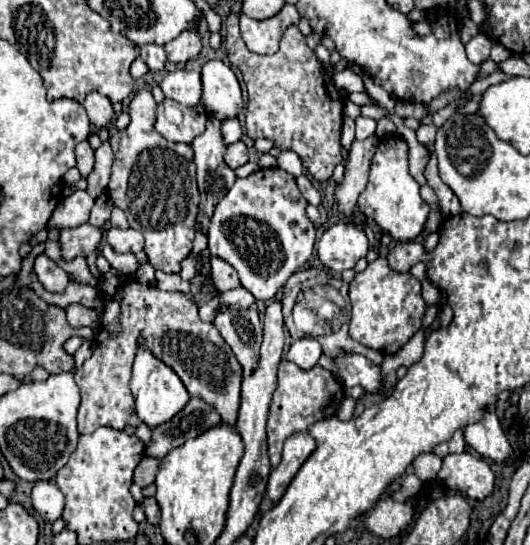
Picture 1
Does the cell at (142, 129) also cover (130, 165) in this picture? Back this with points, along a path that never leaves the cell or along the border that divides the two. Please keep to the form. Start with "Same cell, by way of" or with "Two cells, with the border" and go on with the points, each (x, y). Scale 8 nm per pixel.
Same cell, by way of (133, 146)

